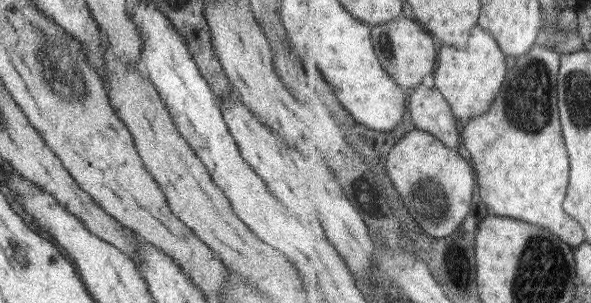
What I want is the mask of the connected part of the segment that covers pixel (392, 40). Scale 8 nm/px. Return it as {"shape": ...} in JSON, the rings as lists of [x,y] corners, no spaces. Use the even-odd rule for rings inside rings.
{"shape":[[[397,19],[393,23],[375,27],[375,43],[377,43],[381,61],[385,64],[385,68],[393,74],[393,77],[406,88],[423,85],[425,77],[435,73],[437,63],[439,63],[437,39],[423,25],[425,24],[422,21],[419,23],[413,19],[405,19],[405,21]]]}

